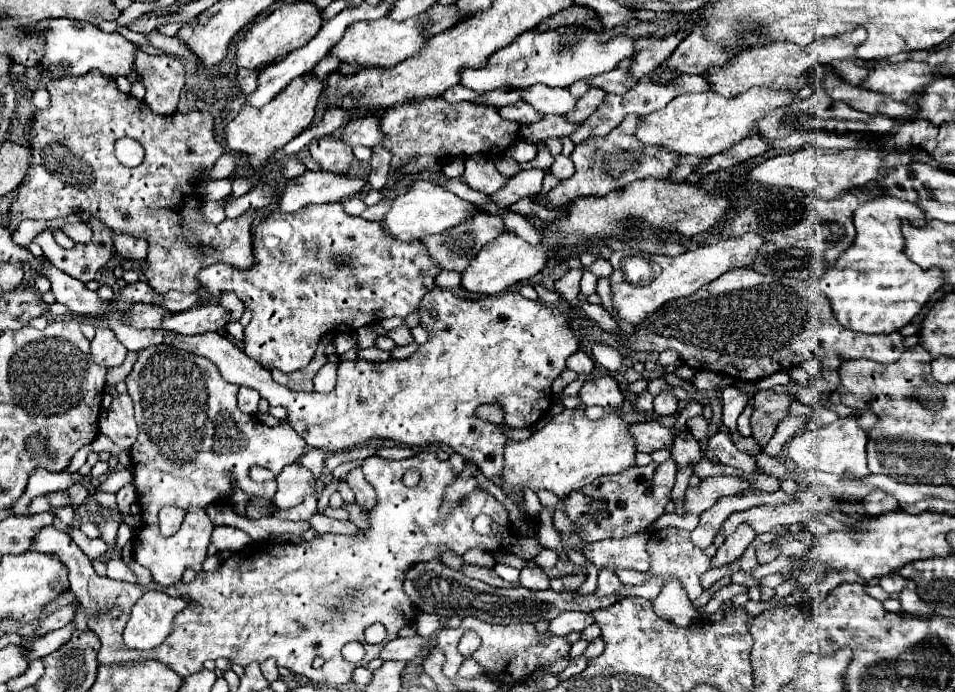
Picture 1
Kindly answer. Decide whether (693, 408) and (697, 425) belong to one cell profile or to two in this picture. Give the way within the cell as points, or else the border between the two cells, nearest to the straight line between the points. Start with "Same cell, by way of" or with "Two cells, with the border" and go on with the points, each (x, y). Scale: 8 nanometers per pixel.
Two cells, with the border (686, 429), (686, 423), (688, 422), (689, 418), (692, 418), (693, 416), (702, 415)

